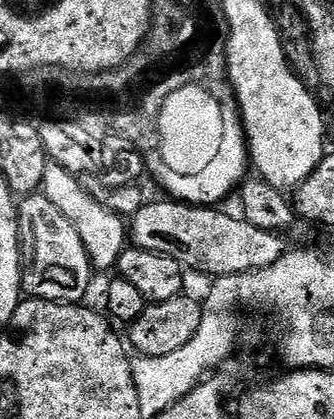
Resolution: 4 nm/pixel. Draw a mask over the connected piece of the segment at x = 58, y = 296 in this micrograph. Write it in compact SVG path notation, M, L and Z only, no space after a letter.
M38 191L22 196L19 201L17 225L21 229L21 248L23 250L23 272L21 284L29 297L38 297L41 301L63 301L81 303L89 293L89 284L93 281L95 270L87 255L87 247L83 239L79 239L79 231L75 231L75 223L47 199L44 192Z

